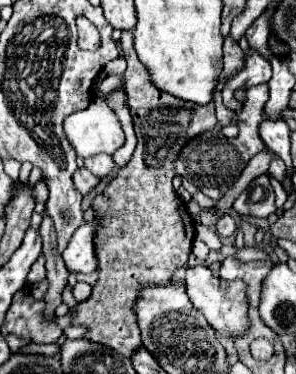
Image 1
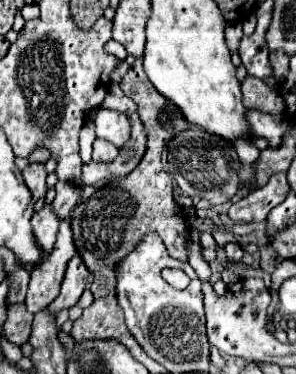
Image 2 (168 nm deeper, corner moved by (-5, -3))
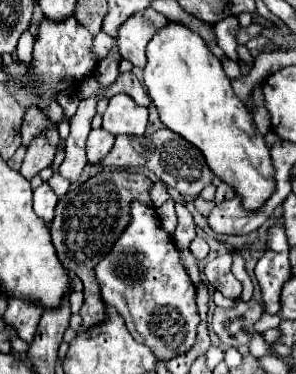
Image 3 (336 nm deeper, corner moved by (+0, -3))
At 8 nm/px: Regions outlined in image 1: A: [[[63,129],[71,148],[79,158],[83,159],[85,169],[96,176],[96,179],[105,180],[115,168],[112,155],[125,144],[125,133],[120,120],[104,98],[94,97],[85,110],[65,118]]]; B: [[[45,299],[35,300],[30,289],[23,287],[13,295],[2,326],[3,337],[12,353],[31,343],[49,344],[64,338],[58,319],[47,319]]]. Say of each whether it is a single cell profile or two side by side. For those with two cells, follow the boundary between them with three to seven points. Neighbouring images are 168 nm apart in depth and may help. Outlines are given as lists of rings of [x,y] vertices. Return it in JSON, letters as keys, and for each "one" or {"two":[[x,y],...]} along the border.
{"A":{"two":[[111,155],[109,153],[96,153],[84,161]]},"B":"one"}

